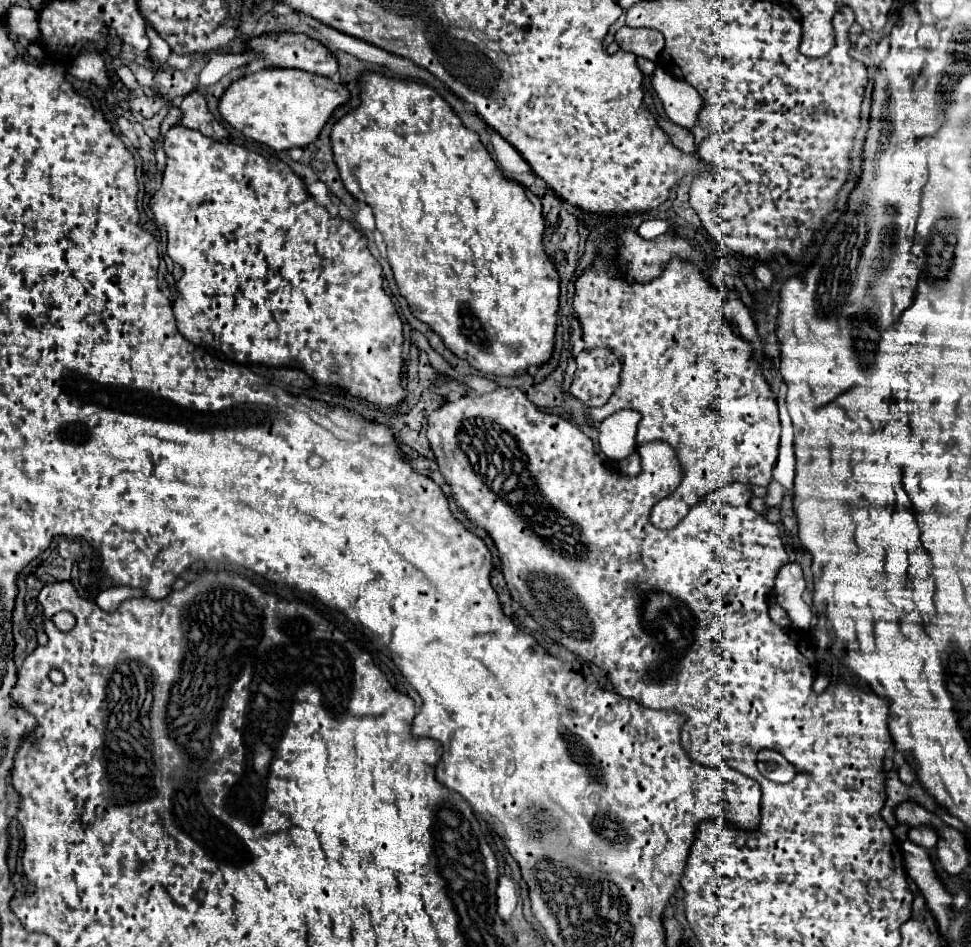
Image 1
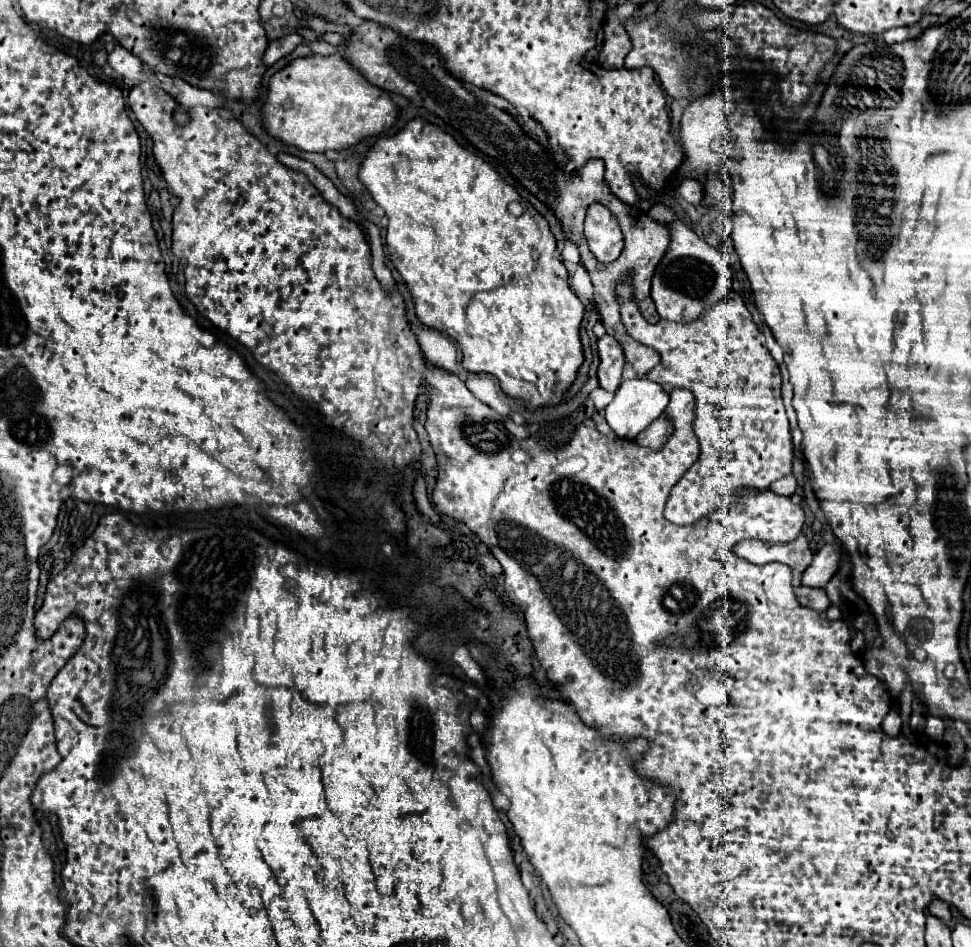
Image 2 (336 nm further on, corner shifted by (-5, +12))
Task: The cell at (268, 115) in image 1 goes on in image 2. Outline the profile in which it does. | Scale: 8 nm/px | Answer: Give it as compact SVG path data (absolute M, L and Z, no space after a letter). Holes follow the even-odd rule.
M343 51L321 57L301 57L289 63L283 71L275 73L269 83L269 95L267 101L263 103L263 119L267 131L281 139L287 145L295 145L303 151L313 151L313 153L325 153L325 151L341 151L351 145L361 143L367 137L375 137L387 129L393 127L397 121L399 109L393 103L391 95L373 83L369 83L363 73L359 73L343 55Z

